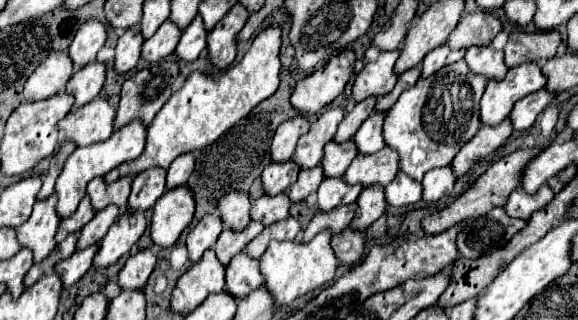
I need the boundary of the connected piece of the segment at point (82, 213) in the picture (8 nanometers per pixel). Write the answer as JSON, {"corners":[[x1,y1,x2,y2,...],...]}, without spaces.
{"corners":[[85,197,85,199,79,203,79,209,77,209,71,217,61,219,59,229,57,229,57,235,55,235,55,241,61,243,67,235,71,235,71,233,79,233,79,231,93,219,93,215,95,215,95,211,93,211,89,199]]}

